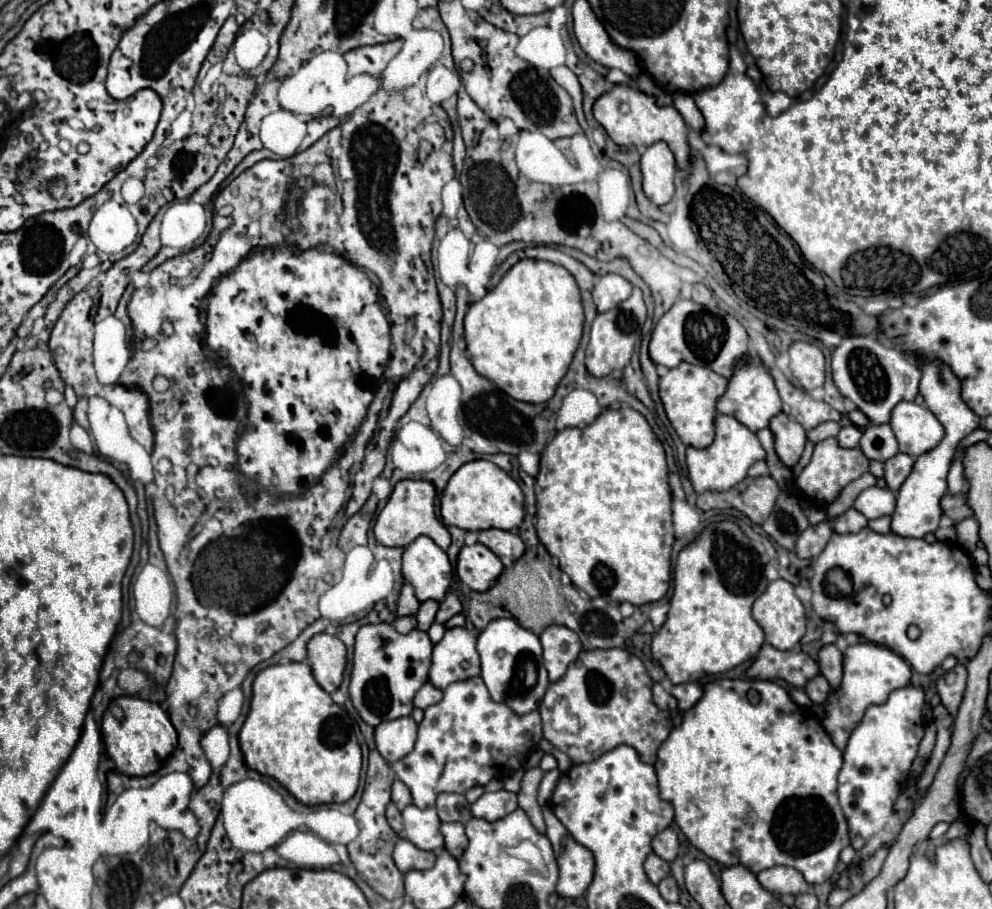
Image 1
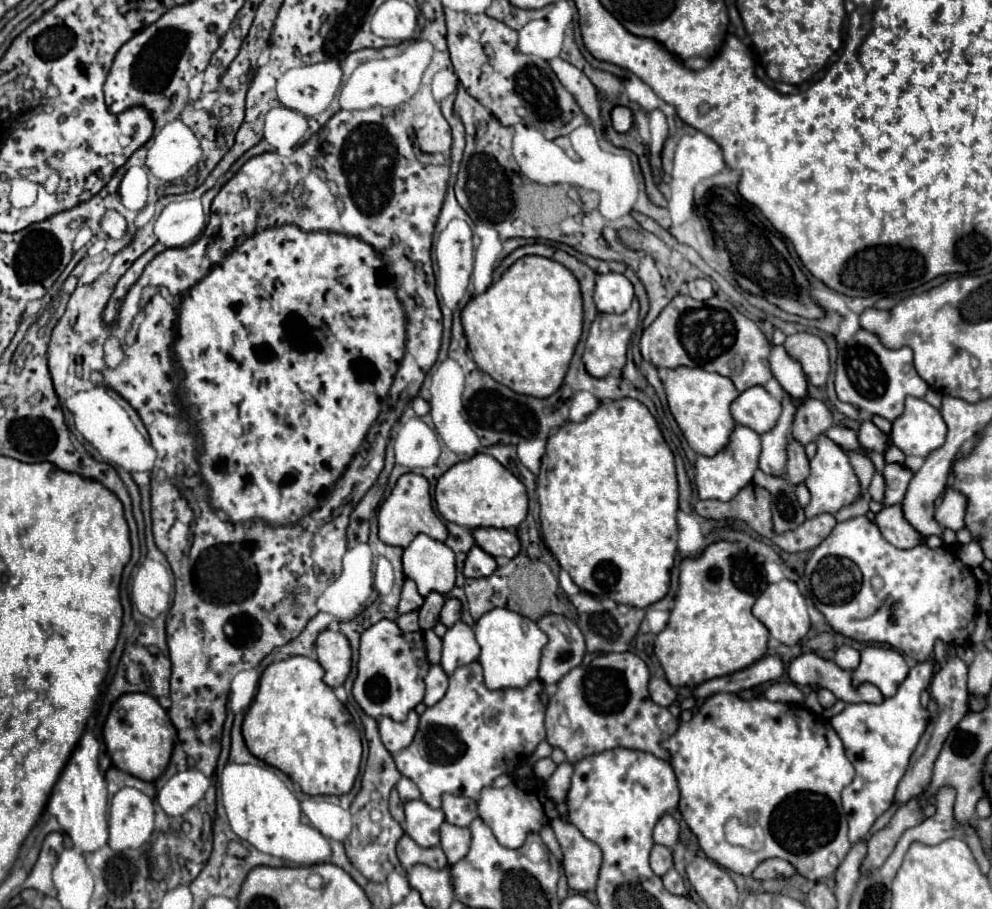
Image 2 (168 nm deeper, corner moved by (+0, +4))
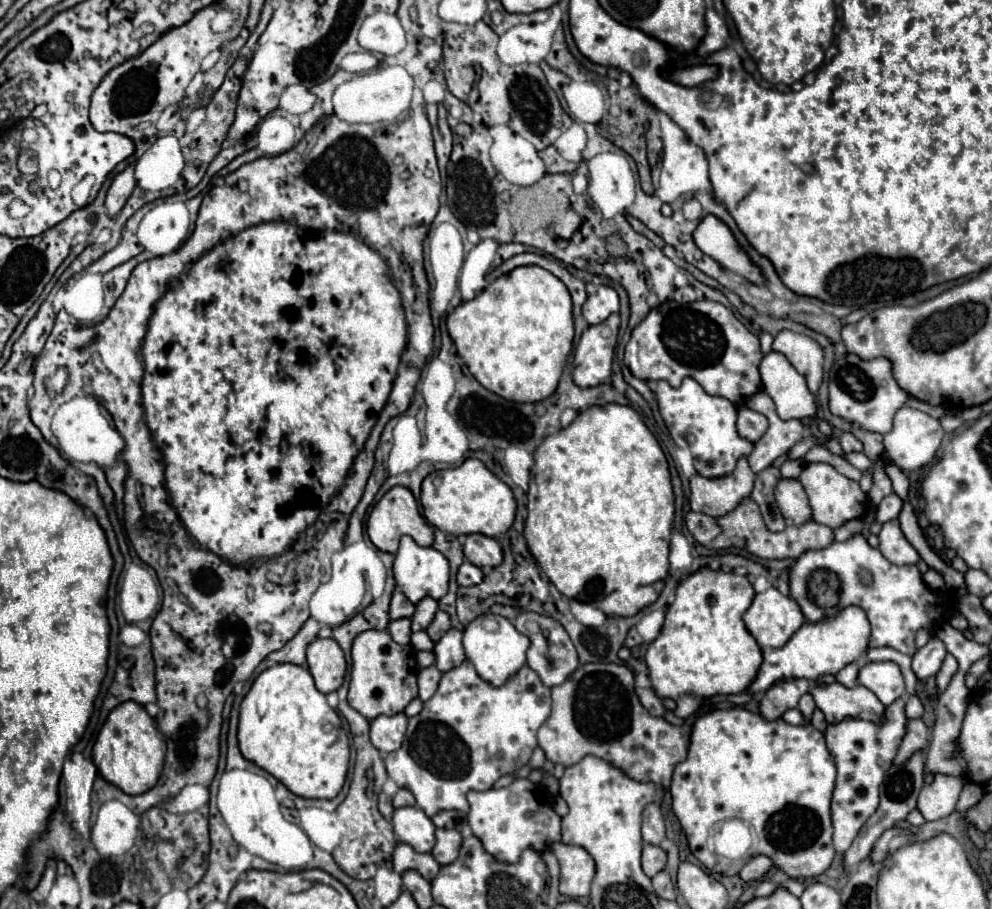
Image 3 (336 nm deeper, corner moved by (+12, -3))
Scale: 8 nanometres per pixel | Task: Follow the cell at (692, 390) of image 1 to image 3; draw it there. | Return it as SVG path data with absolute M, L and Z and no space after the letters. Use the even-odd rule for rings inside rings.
M687 378L679 388L671 388L667 382L657 382L655 396L659 412L669 428L673 442L679 448L691 450L697 474L707 478L731 474L737 458L747 456L751 452L753 444L739 438L735 430L735 418L737 418L735 406L727 398L707 394L697 380Z

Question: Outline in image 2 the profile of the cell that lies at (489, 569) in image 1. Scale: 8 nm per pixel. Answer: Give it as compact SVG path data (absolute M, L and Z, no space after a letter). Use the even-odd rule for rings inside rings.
M475 545L465 559L463 573L465 573L465 577L489 577L495 569L497 569L495 559Z

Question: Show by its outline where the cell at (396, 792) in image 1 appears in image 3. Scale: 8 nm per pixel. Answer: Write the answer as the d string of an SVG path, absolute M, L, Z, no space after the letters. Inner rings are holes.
M397 790L397 794L393 796L393 806L401 808L401 806L415 806L415 798L409 790Z

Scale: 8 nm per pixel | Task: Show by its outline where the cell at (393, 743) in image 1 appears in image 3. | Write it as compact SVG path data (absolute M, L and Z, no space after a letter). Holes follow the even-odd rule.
M403 712L399 716L379 716L371 720L371 744L379 752L389 754L401 746L405 730L407 716Z

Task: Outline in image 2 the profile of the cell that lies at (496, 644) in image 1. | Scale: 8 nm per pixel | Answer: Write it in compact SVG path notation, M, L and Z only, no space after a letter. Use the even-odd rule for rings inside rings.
M495 607L475 623L475 637L481 647L479 663L483 667L485 683L489 689L525 687L529 681L537 679L539 657L547 643L547 635L537 627L535 621L525 619L515 611Z

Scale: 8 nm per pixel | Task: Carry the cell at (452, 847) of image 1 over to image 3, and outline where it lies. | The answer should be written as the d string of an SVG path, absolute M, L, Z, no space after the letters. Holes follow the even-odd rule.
M439 828L439 830L435 832L435 838L437 838L437 842L435 842L433 850L431 850L433 858L435 858L441 866L451 864L451 862L457 858L457 854L459 854L459 846L461 846L461 840L463 840L461 834L459 834L457 830Z

